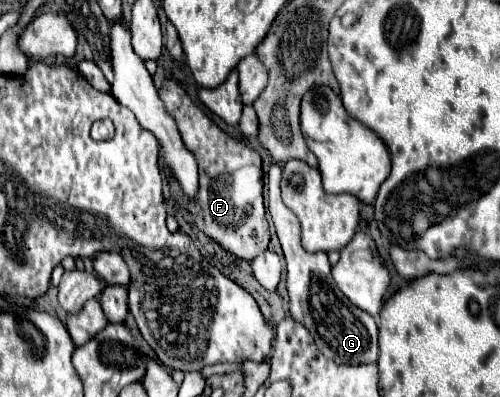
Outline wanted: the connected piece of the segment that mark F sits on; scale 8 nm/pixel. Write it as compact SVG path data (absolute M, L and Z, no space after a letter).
M166 80L160 88L160 100L164 102L168 114L174 118L180 136L184 140L184 146L196 156L198 168L200 168L200 196L194 204L186 200L178 200L178 204L186 204L186 210L196 216L198 230L202 230L210 240L218 242L226 252L252 260L260 250L264 250L270 242L270 224L266 218L266 208L264 208L264 198L262 198L262 160L258 152L252 148L238 144L234 138L230 138L224 130L220 130L186 94L186 90L176 82L176 80Z

